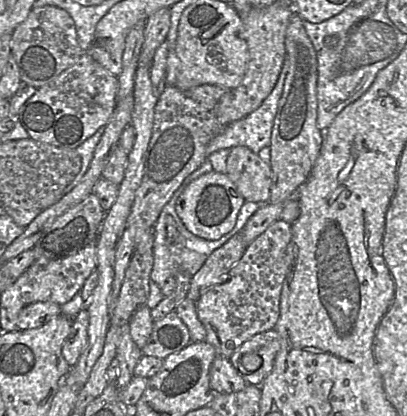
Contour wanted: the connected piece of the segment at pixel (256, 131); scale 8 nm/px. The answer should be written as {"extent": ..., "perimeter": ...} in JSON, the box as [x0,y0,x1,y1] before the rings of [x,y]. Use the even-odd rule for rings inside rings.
{"extent":[207,58,289,156],"perimeter":[[[285,58],[278,81],[268,97],[248,116],[227,125],[214,137],[207,146],[207,156],[218,150],[237,146],[247,147],[254,153],[269,147],[273,120],[288,70],[289,61]]]}

